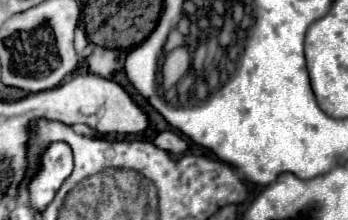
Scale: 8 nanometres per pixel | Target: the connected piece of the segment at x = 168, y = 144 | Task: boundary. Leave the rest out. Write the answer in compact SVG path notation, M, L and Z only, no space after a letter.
M166 130L166 132L158 134L156 140L154 140L154 144L156 144L158 148L170 152L170 154L182 154L182 152L188 150L188 142L186 142L180 134L176 134L176 132L172 132L172 130Z

